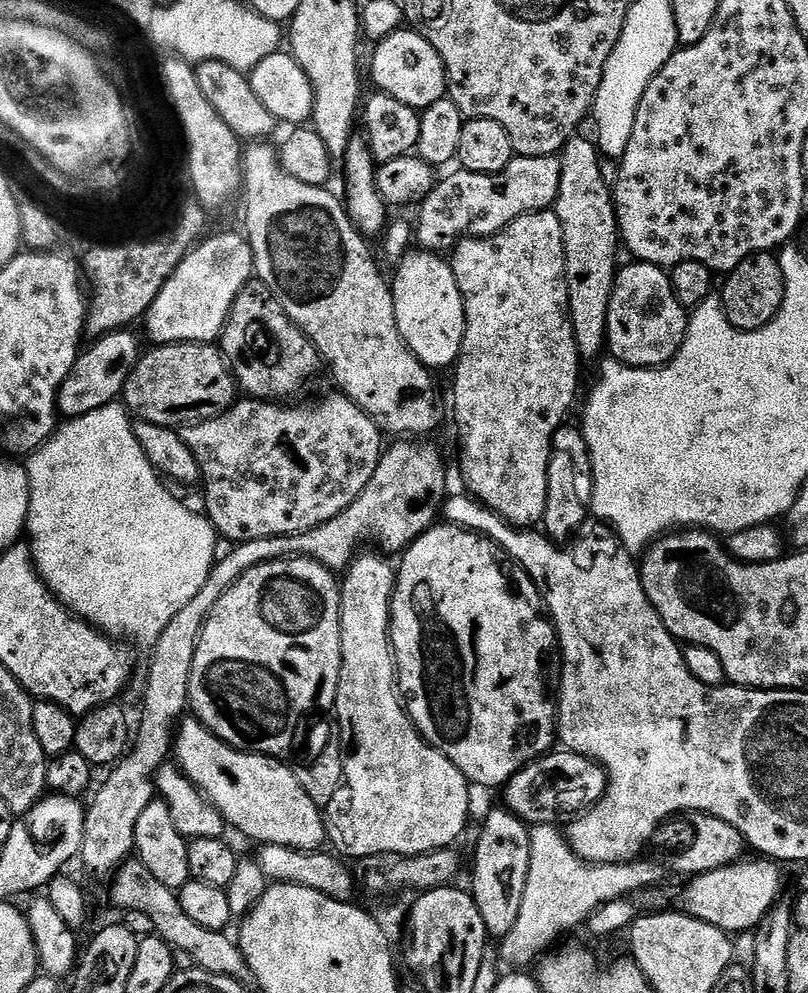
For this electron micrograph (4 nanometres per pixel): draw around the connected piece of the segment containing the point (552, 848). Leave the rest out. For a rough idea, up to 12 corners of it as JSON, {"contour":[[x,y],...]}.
{"contour":[[529,829],[526,884],[500,956],[524,970],[597,907],[663,885],[672,860],[581,859]]}

